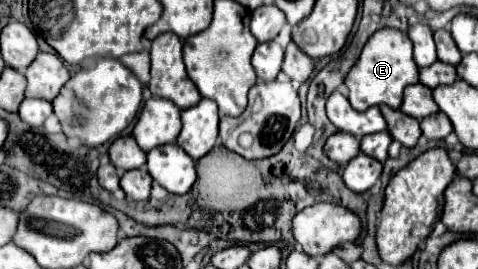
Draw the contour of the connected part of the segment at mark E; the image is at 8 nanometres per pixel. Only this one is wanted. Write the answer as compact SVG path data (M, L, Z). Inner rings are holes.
M378 30L364 46L356 66L348 72L344 84L348 88L348 100L354 110L366 110L380 106L382 102L390 108L400 108L402 92L406 86L418 82L418 66L412 58L412 40L400 30Z

